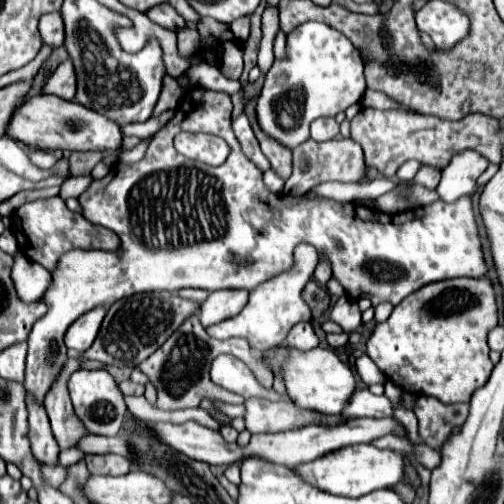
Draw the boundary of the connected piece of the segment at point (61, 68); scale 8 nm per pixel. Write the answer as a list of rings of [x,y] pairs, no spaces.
[[[70,59],[62,61],[56,67],[56,71],[46,79],[42,91],[56,95],[60,99],[74,99],[74,95],[76,95],[76,75],[74,75],[74,67],[72,67]]]

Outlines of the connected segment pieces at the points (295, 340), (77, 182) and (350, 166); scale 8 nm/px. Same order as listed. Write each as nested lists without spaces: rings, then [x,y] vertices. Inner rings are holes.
[[[296,323],[286,337],[286,345],[308,351],[308,349],[318,347],[318,337],[316,337],[310,323]]]
[[[91,175],[78,176],[74,179],[68,179],[60,185],[60,197],[62,199],[68,199],[68,197],[76,197],[82,189],[86,189],[88,185],[92,182]]]
[[[308,139],[294,151],[294,171],[290,179],[284,185],[284,193],[292,195],[304,195],[312,189],[312,185],[324,183],[324,181],[344,181],[344,183],[356,183],[366,177],[366,163],[364,163],[364,151],[360,145],[352,139],[332,139],[332,141],[312,141]]]

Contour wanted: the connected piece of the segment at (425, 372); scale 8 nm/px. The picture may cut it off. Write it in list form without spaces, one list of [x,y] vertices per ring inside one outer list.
[[[484,277],[480,279],[446,279],[428,283],[416,293],[408,295],[400,305],[394,307],[386,323],[378,323],[372,337],[368,339],[368,357],[378,365],[378,369],[402,391],[412,395],[430,395],[446,405],[468,403],[472,393],[488,383],[492,373],[492,361],[488,357],[488,333],[498,325],[498,307],[492,283]]]

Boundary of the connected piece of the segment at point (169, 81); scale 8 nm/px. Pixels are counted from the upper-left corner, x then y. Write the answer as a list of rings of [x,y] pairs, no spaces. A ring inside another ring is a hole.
[[[164,75],[164,81],[162,81],[162,93],[160,93],[160,99],[156,103],[156,109],[154,109],[154,117],[162,115],[164,111],[168,109],[176,109],[180,105],[180,99],[184,97],[184,89],[176,83],[174,77],[170,75]]]

